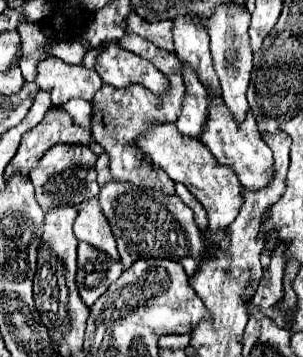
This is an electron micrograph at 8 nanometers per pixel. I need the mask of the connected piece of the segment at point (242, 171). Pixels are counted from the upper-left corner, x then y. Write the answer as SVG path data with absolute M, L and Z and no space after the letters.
M207 90L207 96L211 100L211 108L207 110L209 112L207 122L205 122L205 128L203 128L201 136L199 136L199 140L211 150L211 154L219 160L219 164L227 164L227 166L231 166L235 170L239 182L245 188L249 188L249 190L265 188L269 184L271 176L273 176L273 154L271 154L271 148L259 136L253 112L249 110L245 122L237 124L221 96L213 94L211 90Z

